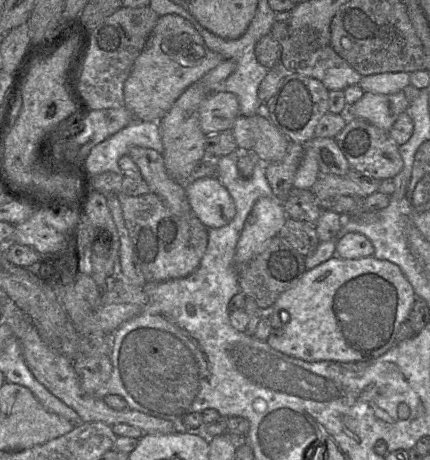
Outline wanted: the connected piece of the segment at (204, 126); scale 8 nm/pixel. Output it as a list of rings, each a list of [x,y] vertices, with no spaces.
[[[218,90],[211,93],[199,108],[200,126],[206,136],[231,131],[239,115],[238,97],[228,91]]]

